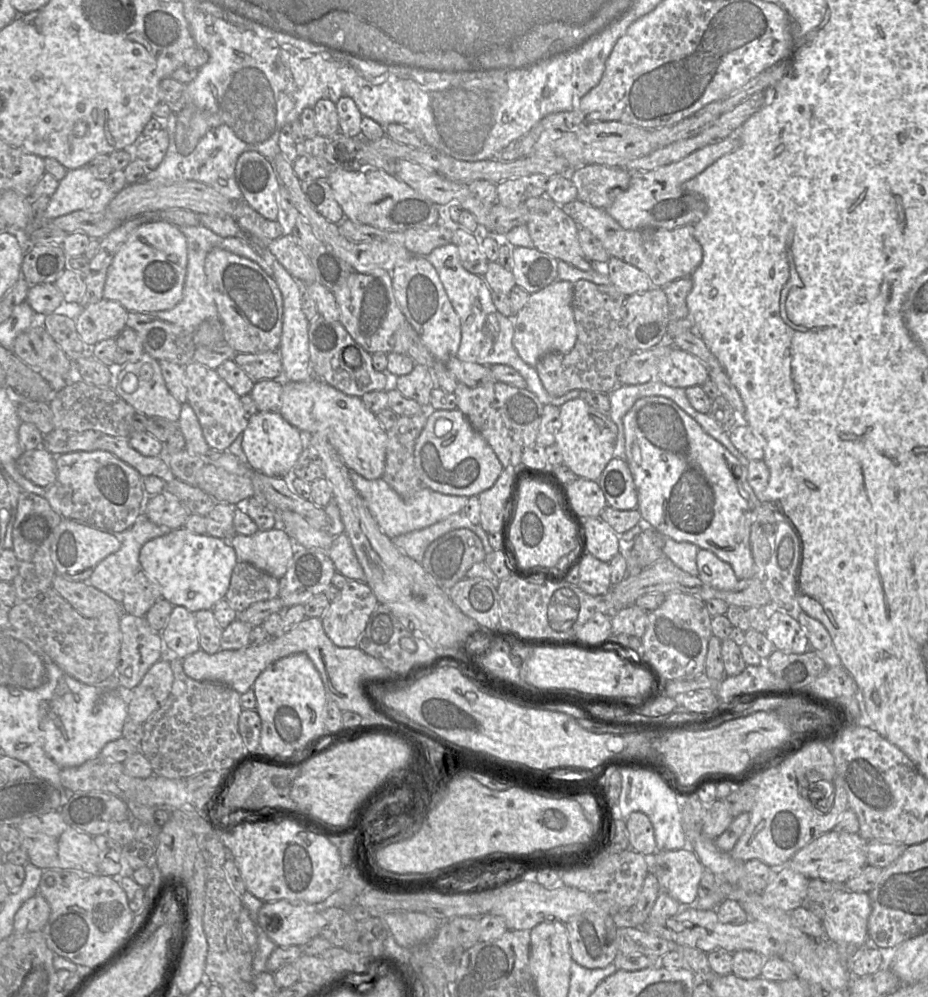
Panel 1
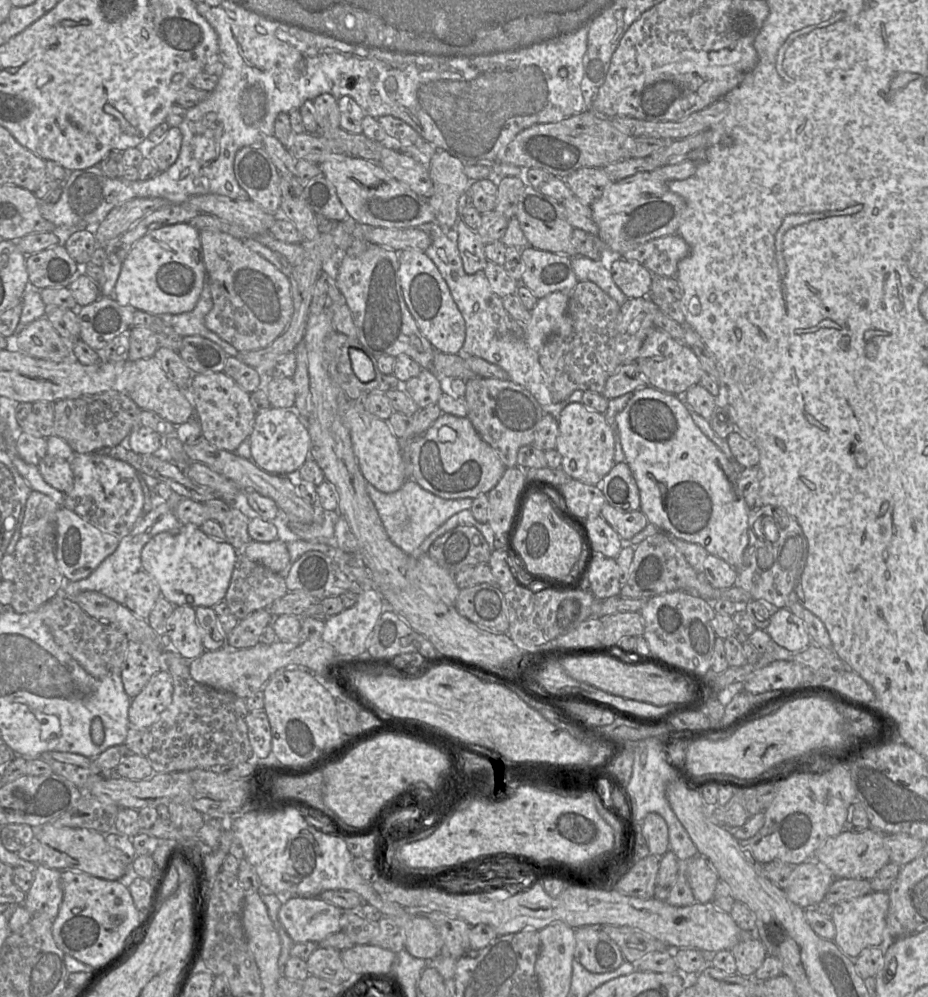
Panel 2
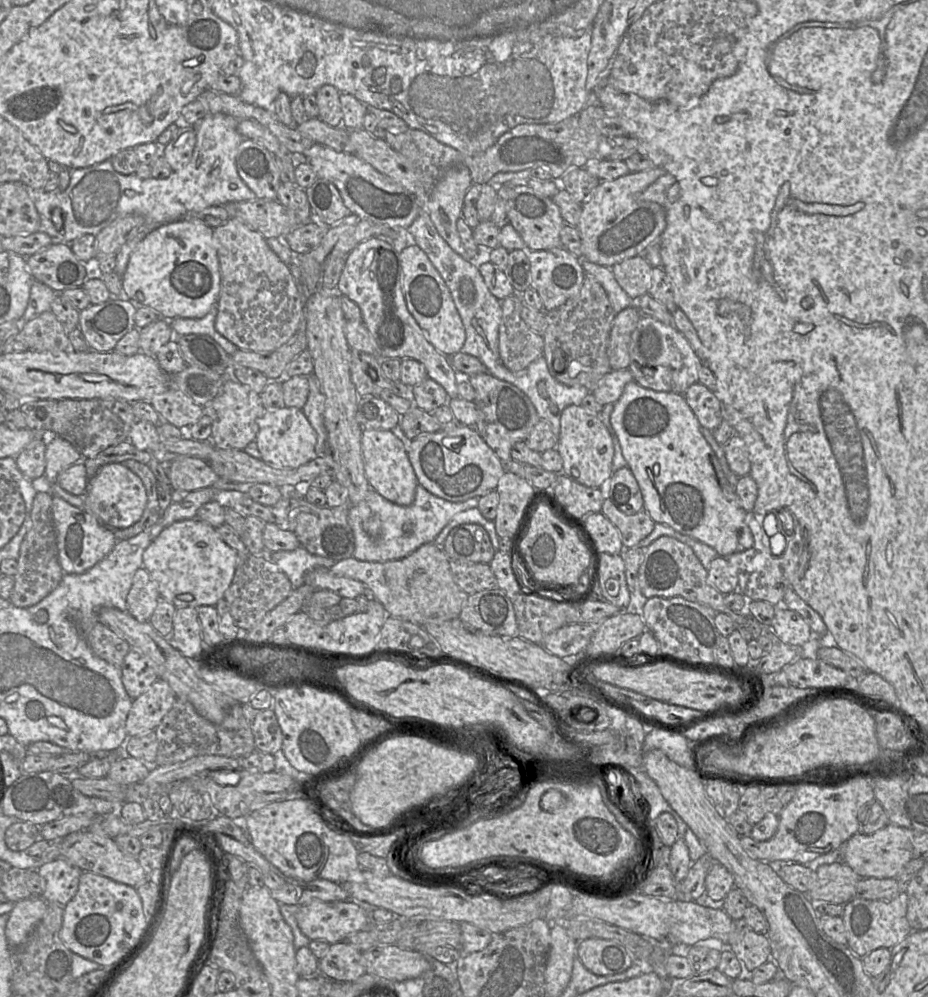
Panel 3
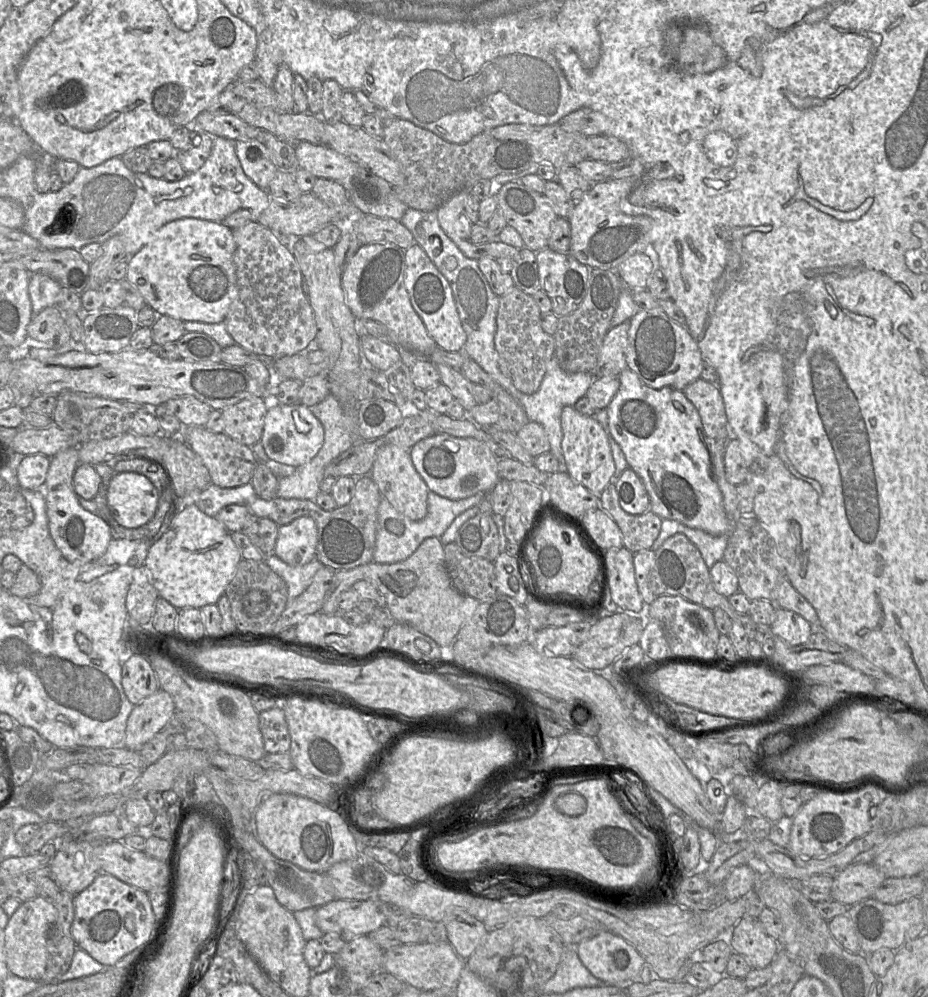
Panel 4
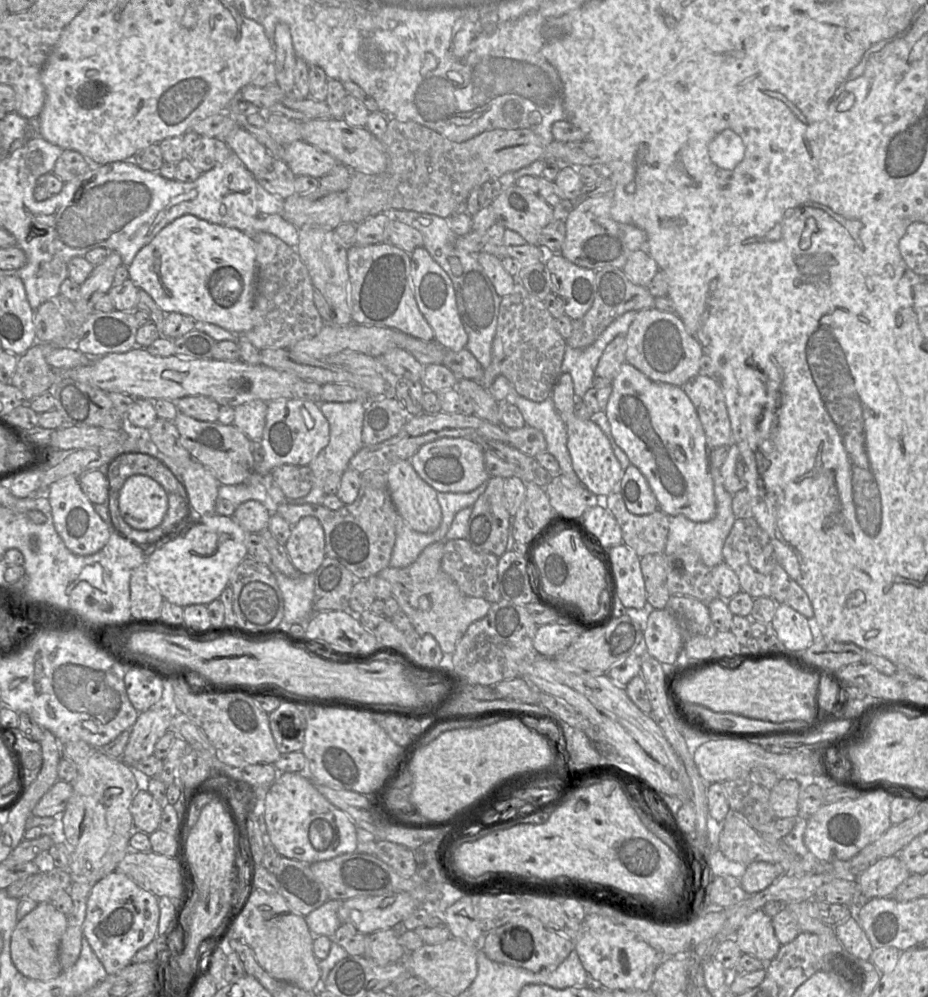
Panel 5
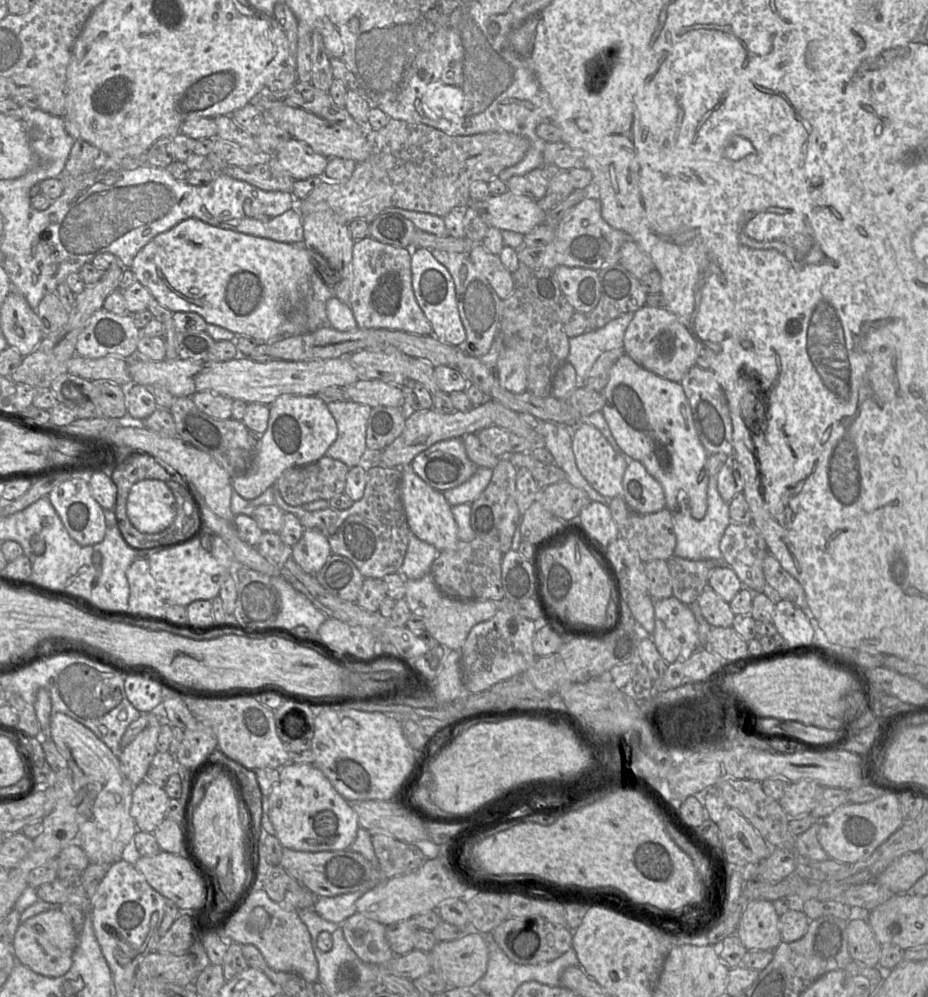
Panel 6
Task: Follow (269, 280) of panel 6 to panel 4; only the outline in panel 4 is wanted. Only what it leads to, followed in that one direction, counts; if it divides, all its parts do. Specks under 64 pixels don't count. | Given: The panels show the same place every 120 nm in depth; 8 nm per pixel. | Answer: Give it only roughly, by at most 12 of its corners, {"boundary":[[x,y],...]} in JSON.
{"boundary":[[180,218],[128,258],[157,315],[223,322],[232,230]]}

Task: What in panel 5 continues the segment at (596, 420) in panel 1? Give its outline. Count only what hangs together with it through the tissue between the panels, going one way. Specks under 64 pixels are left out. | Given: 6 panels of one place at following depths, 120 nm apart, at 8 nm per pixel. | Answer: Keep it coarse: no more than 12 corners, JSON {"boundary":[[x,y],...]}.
{"boundary":[[569,373],[551,397],[567,429],[581,484],[597,496],[620,492],[624,472],[591,419],[574,413]]}

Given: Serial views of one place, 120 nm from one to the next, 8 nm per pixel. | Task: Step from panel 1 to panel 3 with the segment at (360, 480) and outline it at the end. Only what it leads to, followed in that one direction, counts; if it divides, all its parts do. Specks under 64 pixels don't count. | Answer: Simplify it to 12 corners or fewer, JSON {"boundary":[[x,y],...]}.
{"boundary":[[418,484],[413,503],[390,502],[369,488],[349,505],[354,558],[402,559],[433,543],[458,503]]}

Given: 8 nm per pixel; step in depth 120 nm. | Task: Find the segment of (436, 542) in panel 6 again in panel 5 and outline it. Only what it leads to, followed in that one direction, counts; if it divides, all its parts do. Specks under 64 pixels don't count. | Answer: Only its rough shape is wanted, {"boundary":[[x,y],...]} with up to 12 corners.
{"boundary":[[409,460],[385,474],[398,514],[413,530],[442,520],[438,492]]}

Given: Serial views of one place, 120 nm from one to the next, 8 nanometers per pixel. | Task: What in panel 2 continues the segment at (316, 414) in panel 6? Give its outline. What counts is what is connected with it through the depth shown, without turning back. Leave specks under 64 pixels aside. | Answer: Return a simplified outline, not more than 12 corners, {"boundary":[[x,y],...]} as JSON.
{"boundary":[[295,408],[257,413],[252,461],[295,476],[310,457],[306,422]]}

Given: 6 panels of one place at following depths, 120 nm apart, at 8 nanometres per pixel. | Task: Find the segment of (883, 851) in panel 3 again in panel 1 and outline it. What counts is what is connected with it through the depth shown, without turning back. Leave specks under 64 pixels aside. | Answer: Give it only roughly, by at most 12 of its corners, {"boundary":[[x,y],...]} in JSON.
{"boundary":[[832,830],[787,865],[844,884],[867,866],[858,833]]}

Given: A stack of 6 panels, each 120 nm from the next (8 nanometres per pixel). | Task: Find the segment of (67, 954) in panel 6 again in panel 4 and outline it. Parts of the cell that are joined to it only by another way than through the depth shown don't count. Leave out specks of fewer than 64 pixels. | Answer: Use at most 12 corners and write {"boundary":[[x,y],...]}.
{"boundary":[[24,901],[5,928],[8,969],[42,980],[54,904]]}

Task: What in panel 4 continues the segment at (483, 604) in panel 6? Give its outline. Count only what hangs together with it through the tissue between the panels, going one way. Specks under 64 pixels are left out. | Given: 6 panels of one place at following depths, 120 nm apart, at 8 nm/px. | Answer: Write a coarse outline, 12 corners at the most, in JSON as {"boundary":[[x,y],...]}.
{"boundary":[[440,538],[406,560],[335,572],[321,613],[359,580],[392,616],[449,649],[480,601],[460,593]]}

